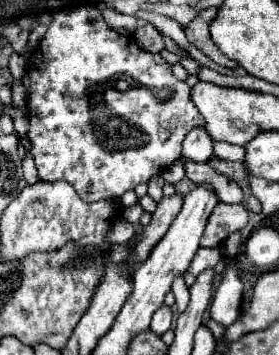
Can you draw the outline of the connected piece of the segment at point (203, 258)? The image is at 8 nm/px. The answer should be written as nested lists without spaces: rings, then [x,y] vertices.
[[[200,247],[196,257],[192,259],[190,263],[190,269],[186,269],[186,273],[190,275],[198,275],[200,271],[208,269],[208,267],[214,267],[222,257],[222,251],[216,247],[216,249],[208,249],[208,247]]]

